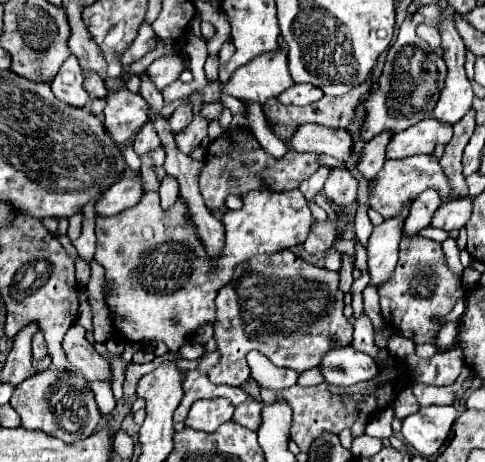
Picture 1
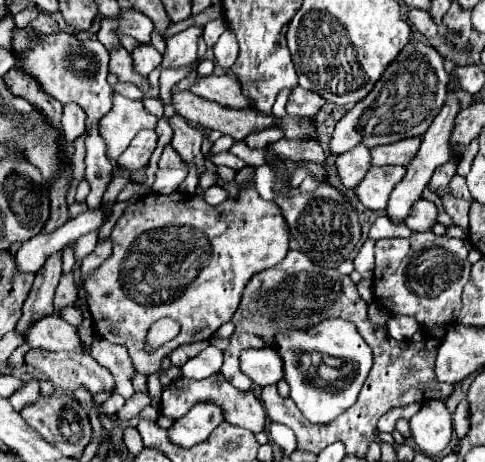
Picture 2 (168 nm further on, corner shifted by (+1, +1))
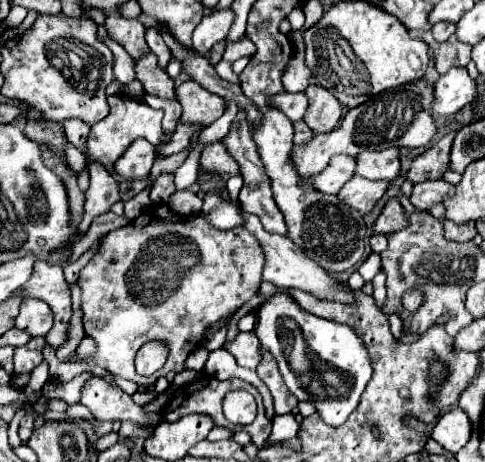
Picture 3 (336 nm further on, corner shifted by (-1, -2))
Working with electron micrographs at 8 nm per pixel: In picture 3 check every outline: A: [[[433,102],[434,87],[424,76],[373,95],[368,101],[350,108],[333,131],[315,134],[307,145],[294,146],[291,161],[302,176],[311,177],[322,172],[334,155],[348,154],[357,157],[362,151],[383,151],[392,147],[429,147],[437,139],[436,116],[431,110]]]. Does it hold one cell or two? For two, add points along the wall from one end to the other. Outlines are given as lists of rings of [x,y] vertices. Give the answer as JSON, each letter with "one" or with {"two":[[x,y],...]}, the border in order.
{"A":"one"}

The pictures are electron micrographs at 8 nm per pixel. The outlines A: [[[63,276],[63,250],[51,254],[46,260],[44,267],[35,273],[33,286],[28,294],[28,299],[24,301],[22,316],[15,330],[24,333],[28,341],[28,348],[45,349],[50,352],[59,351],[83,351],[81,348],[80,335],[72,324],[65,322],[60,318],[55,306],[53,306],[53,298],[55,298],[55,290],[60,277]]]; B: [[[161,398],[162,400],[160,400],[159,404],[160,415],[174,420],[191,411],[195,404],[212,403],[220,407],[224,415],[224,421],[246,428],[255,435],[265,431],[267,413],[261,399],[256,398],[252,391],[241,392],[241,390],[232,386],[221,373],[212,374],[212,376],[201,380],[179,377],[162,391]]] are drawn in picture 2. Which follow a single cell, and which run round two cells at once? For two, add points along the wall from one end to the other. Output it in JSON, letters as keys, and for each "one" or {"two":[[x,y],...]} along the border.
{"A":{"two":[[56,312],[47,312],[37,316],[28,325],[25,335]]},"B":"one"}

